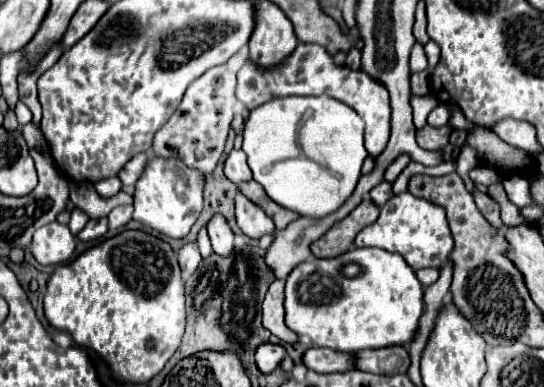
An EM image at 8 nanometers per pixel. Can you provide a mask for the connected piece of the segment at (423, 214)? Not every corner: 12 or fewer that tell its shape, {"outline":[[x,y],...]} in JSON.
{"outline":[[393,196],[355,246],[441,268],[453,236],[441,206]]}

